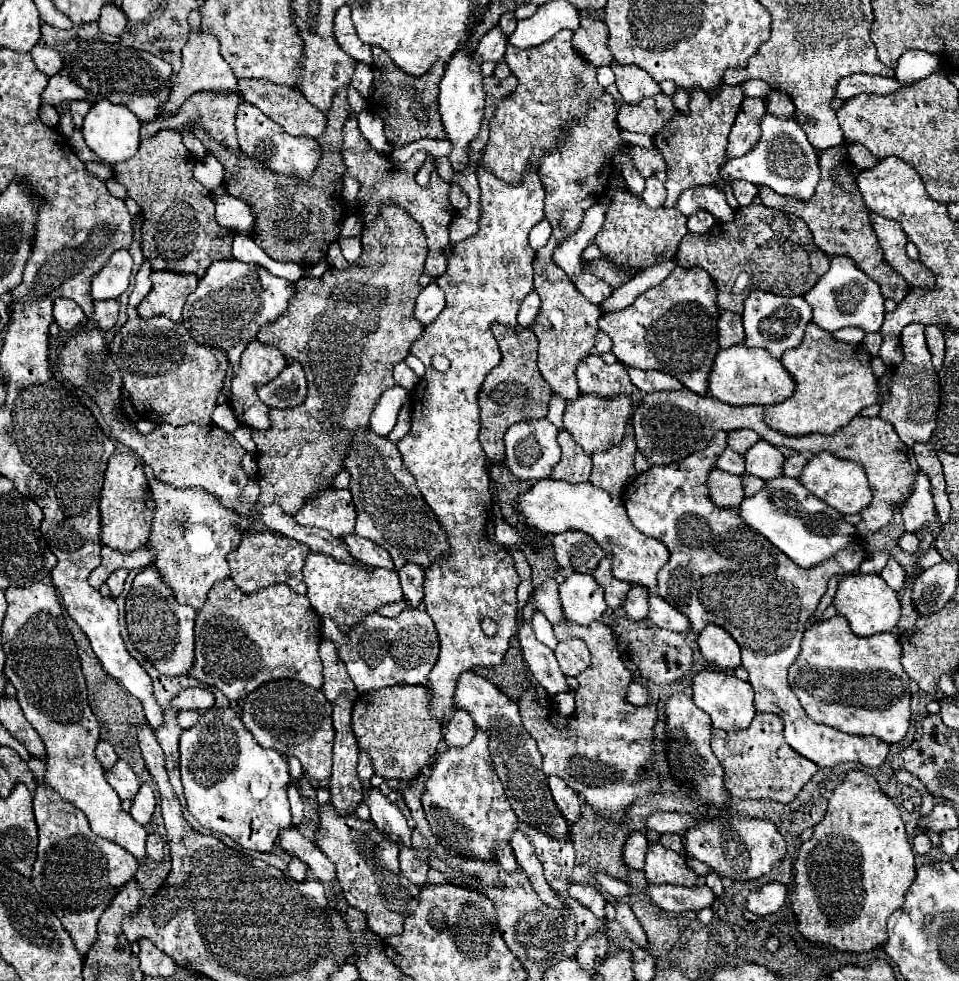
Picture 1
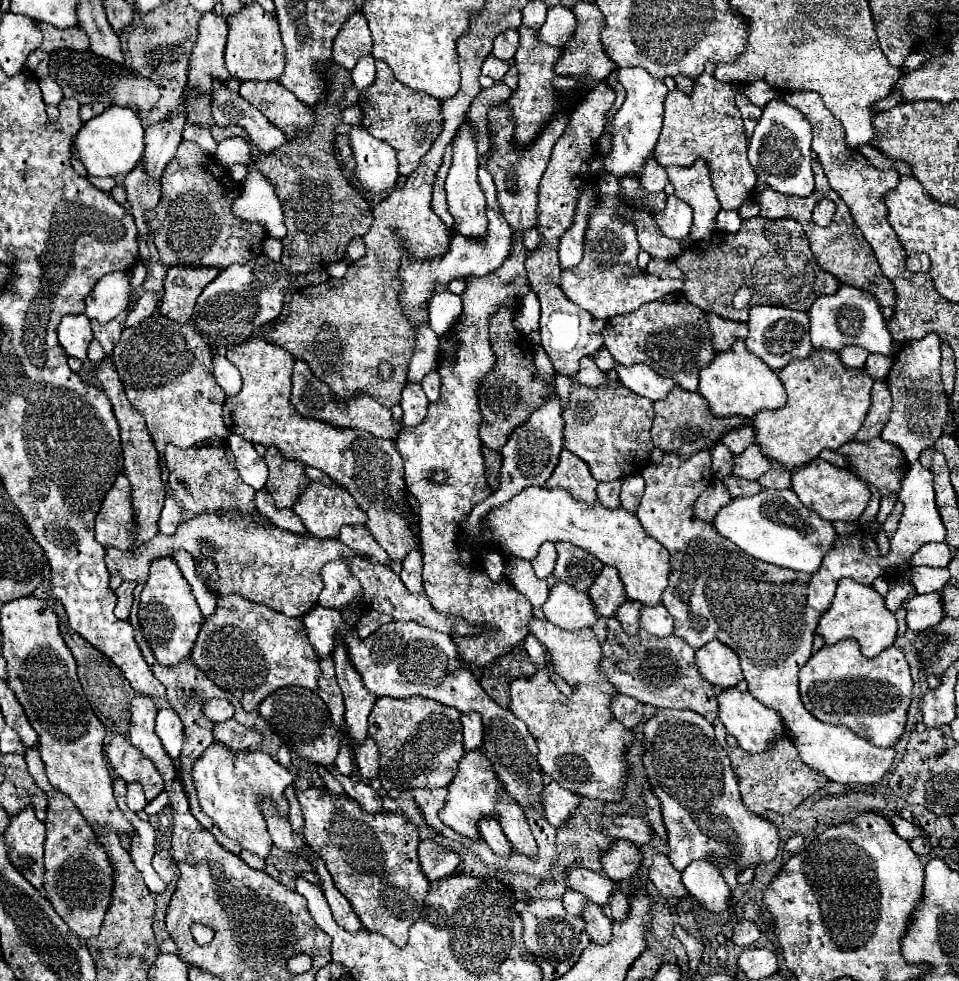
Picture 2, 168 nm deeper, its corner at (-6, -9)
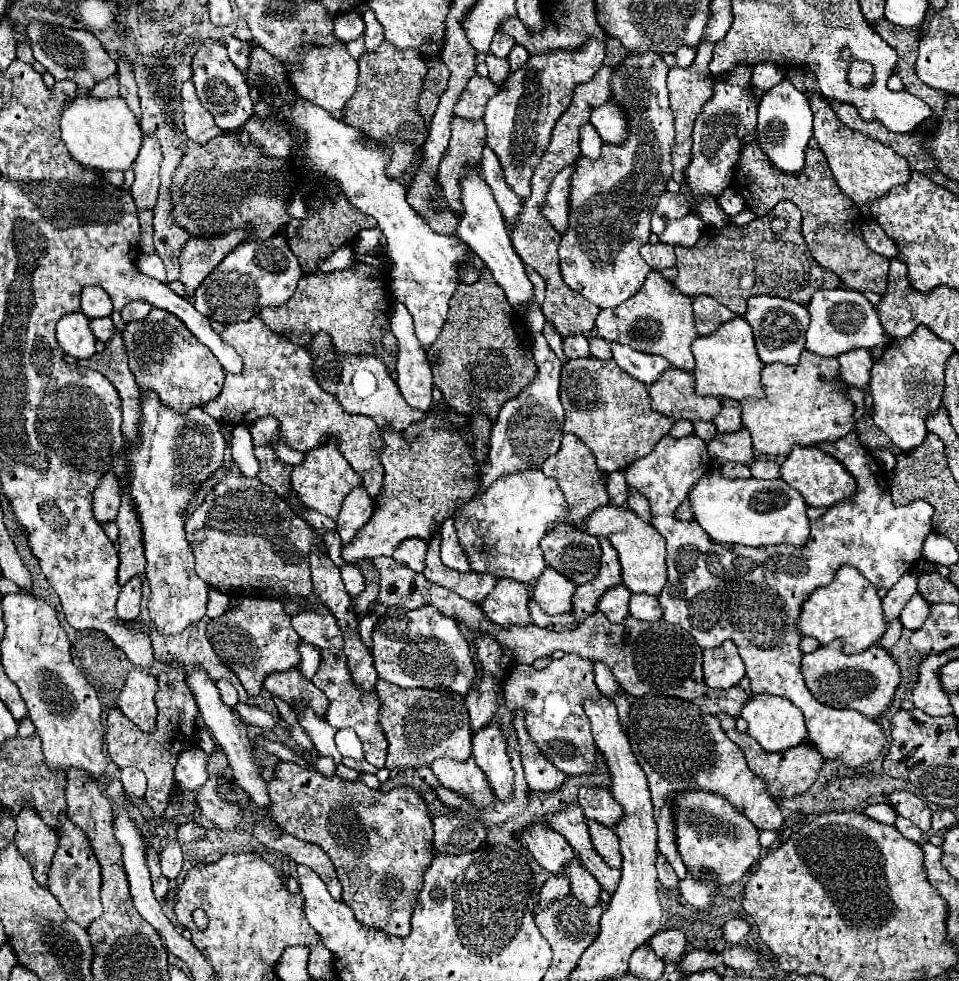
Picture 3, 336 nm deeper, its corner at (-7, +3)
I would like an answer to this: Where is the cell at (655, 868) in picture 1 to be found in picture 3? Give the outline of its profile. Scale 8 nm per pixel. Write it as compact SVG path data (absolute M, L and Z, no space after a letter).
M657 856L657 872L659 872L661 886L665 886L665 888L679 888L679 876L673 872L673 868L665 860L665 856Z

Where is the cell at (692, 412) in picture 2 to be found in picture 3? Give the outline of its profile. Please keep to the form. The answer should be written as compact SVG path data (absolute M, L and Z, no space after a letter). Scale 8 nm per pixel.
M669 368L649 386L651 408L673 420L711 422L721 412L721 400L695 394L695 376L691 372Z

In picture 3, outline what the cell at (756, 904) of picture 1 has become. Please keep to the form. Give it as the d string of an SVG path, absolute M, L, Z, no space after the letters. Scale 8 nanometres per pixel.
M733 918L723 924L723 938L729 944L739 944L749 934L749 930L751 930L751 926L747 924L745 918Z

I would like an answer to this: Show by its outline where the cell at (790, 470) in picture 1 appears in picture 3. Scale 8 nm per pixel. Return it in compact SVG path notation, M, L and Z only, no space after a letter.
M755 460L751 464L751 474L755 478L779 478L781 476L781 466L775 460Z

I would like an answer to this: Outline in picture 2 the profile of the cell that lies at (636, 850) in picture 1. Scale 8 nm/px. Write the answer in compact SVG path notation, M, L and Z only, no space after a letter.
M618 840L602 854L600 862L602 862L602 870L608 874L608 878L614 882L620 882L638 872L640 864L642 864L642 854L636 844L632 844L628 840Z

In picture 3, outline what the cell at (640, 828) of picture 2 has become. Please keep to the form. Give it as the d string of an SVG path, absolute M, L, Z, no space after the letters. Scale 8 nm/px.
M579 788L579 804L587 820L595 820L609 828L615 828L623 818L623 808L603 788Z

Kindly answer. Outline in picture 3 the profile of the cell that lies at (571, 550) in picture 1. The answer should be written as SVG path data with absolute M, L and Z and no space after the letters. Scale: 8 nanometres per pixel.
M557 524L545 534L541 550L545 562L575 584L587 584L599 572L599 540L571 524Z

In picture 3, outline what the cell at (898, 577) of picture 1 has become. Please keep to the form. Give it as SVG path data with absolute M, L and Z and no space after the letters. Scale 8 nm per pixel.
M905 572L905 576L901 576L901 580L883 598L885 620L891 622L893 618L897 618L901 614L903 606L907 604L907 600L915 592L917 592L917 572Z

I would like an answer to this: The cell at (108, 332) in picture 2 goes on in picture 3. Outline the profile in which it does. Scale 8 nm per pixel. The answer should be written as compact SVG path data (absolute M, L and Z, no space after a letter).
M109 316L107 318L93 318L89 326L91 326L95 338L101 340L101 342L111 340L113 334L115 334L115 324L113 324L113 320Z

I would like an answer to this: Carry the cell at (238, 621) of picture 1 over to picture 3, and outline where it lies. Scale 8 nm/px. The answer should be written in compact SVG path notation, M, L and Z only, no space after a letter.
M239 598L237 608L223 612L219 618L207 622L207 636L221 658L221 662L235 672L251 698L261 694L263 682L269 674L297 668L301 662L299 634L291 626L291 618L279 600L269 598Z

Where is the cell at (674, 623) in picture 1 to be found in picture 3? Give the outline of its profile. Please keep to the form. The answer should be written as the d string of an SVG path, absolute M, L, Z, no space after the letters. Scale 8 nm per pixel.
M633 594L629 602L629 612L637 620L661 620L663 618L663 608L655 596L649 594Z

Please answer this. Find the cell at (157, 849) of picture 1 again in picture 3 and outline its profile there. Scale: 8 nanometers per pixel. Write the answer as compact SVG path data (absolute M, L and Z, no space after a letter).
M169 842L163 850L161 850L161 870L163 876L167 876L169 880L175 880L181 872L181 846L177 842Z

